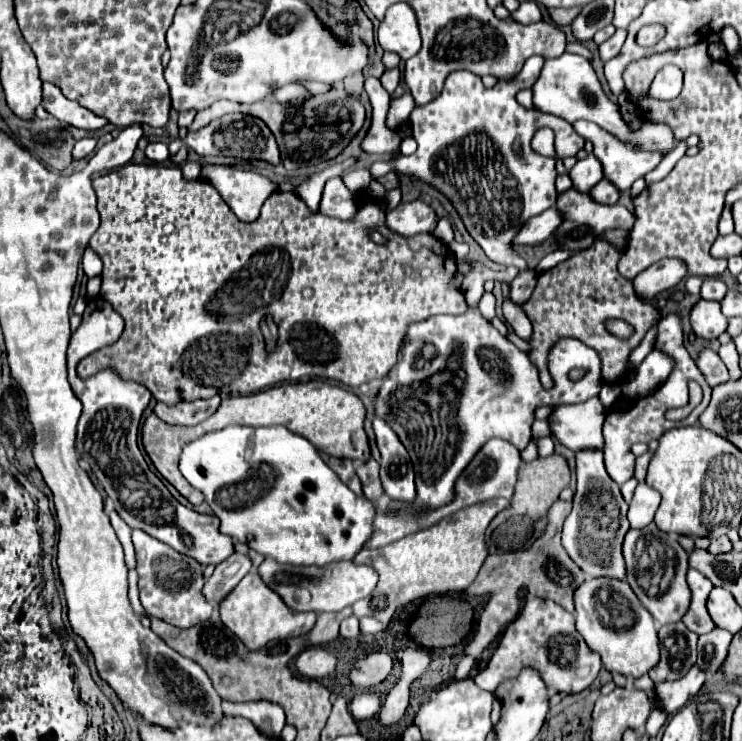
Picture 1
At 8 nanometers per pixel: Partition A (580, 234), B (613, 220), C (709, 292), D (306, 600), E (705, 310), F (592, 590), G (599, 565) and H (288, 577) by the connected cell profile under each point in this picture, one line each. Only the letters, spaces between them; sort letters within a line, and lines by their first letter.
A B
C
D H
E
F
G

